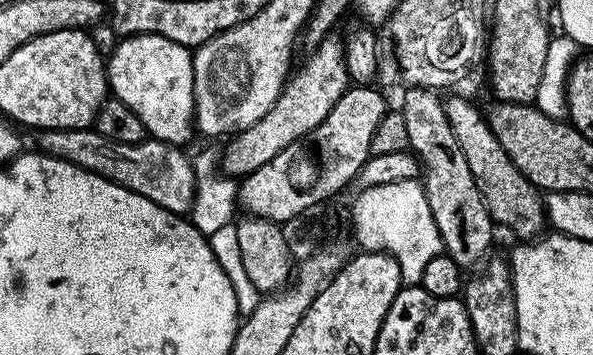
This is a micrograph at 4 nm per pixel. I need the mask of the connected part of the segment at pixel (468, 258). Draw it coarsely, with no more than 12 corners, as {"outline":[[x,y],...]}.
{"outline":[[410,87],[399,110],[441,247],[463,270],[495,225],[442,97]]}

